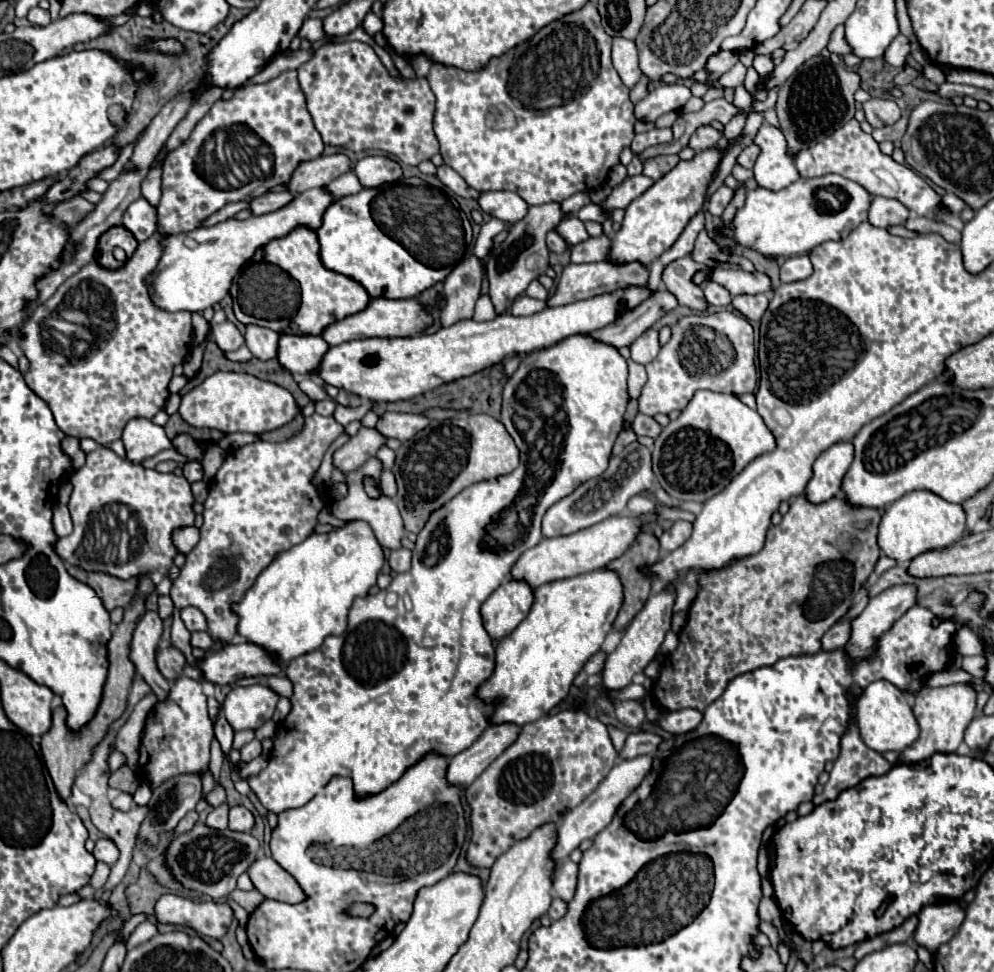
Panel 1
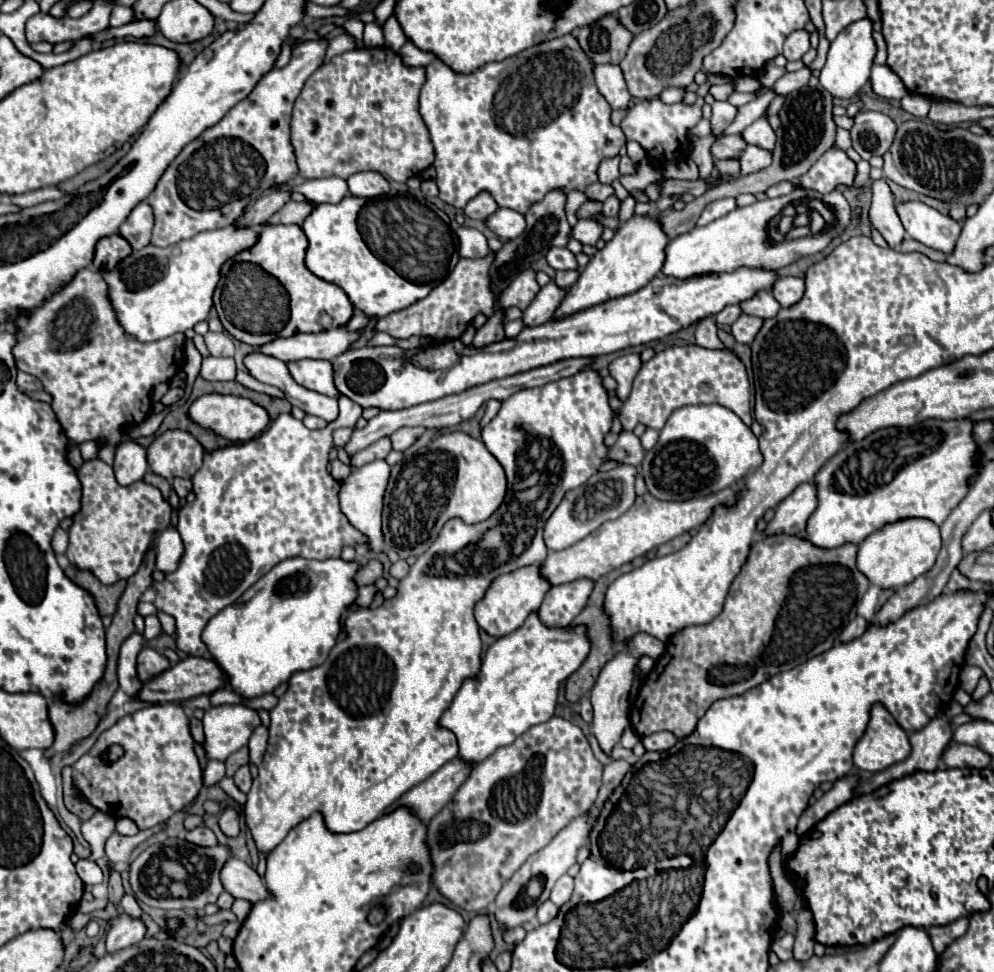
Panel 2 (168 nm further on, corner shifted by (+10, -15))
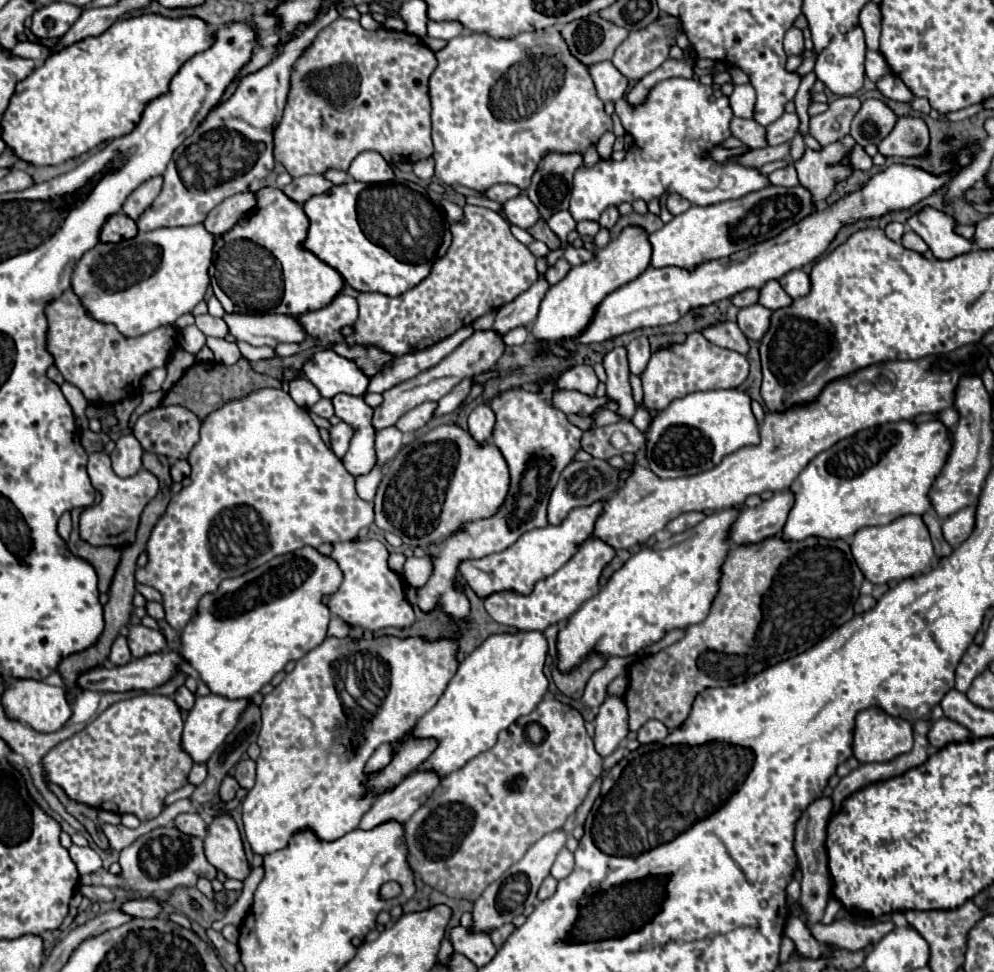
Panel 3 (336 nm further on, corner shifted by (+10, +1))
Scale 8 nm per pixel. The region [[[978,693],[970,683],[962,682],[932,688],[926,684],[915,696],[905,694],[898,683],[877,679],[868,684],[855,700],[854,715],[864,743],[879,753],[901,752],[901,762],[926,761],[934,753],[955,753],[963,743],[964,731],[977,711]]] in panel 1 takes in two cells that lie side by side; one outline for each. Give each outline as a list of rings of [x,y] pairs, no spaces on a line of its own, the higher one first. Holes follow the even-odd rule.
[[[886,679],[872,681],[856,698],[853,709],[860,736],[874,751],[904,752],[906,747],[918,740],[919,726],[912,712],[912,699],[898,683]]]
[[[967,682],[935,689],[923,684],[915,696],[911,697],[912,712],[919,726],[919,737],[901,752],[900,761],[918,763],[928,760],[934,753],[955,753],[963,743],[964,731],[968,724],[978,713],[976,697],[978,697],[976,689]]]

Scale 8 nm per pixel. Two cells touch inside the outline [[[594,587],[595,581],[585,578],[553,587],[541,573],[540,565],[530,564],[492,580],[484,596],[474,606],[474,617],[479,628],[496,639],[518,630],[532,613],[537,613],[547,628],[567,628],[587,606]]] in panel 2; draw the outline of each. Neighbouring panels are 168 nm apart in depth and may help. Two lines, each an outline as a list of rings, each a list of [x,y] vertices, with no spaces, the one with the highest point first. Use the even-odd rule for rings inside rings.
[[[538,564],[516,568],[516,571],[497,576],[484,592],[484,596],[474,606],[476,623],[479,628],[496,639],[512,634],[514,630],[518,630],[524,624],[530,614],[537,613],[550,588],[553,586],[547,578],[544,578]]]
[[[585,578],[550,588],[537,611],[547,628],[567,628],[587,606],[595,581]]]

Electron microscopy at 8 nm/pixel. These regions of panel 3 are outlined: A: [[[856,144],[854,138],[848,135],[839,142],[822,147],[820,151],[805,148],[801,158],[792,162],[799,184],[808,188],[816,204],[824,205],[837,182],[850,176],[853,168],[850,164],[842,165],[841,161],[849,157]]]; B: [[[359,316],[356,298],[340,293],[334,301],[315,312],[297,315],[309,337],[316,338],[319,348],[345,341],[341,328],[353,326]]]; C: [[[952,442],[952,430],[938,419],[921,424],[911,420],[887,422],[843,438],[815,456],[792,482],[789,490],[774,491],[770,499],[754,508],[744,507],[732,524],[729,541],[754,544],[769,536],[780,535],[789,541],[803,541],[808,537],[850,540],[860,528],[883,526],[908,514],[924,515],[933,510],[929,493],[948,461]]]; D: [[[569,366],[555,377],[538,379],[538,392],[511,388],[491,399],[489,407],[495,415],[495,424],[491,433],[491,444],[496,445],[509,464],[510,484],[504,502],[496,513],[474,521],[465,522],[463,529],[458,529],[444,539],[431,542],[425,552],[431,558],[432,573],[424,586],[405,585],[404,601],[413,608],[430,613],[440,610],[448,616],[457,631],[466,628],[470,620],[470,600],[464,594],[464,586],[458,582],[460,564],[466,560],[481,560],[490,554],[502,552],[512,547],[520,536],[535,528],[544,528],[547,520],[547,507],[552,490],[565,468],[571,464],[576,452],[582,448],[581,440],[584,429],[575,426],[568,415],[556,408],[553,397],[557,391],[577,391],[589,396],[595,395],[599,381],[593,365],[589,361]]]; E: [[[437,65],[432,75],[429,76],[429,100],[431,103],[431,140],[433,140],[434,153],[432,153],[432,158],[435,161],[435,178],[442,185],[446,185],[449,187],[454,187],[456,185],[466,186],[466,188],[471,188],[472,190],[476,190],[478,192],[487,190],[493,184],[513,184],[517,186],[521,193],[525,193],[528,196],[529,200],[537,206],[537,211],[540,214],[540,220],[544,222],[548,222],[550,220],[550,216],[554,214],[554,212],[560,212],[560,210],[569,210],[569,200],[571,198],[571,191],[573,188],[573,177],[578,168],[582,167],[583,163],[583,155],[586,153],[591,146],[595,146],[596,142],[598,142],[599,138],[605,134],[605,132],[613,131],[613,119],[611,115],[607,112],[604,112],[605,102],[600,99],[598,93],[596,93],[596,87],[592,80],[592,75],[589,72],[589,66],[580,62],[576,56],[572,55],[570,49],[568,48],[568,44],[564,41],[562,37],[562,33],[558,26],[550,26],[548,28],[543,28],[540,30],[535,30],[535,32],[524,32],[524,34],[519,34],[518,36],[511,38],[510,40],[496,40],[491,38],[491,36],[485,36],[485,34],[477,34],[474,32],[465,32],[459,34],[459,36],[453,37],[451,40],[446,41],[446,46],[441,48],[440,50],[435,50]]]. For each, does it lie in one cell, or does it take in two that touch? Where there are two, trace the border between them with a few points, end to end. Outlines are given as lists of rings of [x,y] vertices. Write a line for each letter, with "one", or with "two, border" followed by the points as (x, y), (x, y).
A: one
B: one
C: two, border (791, 489), (795, 499), (781, 534)
D: one
E: two, border (582, 155), (575, 153), (549, 153), (538, 164), (525, 193)

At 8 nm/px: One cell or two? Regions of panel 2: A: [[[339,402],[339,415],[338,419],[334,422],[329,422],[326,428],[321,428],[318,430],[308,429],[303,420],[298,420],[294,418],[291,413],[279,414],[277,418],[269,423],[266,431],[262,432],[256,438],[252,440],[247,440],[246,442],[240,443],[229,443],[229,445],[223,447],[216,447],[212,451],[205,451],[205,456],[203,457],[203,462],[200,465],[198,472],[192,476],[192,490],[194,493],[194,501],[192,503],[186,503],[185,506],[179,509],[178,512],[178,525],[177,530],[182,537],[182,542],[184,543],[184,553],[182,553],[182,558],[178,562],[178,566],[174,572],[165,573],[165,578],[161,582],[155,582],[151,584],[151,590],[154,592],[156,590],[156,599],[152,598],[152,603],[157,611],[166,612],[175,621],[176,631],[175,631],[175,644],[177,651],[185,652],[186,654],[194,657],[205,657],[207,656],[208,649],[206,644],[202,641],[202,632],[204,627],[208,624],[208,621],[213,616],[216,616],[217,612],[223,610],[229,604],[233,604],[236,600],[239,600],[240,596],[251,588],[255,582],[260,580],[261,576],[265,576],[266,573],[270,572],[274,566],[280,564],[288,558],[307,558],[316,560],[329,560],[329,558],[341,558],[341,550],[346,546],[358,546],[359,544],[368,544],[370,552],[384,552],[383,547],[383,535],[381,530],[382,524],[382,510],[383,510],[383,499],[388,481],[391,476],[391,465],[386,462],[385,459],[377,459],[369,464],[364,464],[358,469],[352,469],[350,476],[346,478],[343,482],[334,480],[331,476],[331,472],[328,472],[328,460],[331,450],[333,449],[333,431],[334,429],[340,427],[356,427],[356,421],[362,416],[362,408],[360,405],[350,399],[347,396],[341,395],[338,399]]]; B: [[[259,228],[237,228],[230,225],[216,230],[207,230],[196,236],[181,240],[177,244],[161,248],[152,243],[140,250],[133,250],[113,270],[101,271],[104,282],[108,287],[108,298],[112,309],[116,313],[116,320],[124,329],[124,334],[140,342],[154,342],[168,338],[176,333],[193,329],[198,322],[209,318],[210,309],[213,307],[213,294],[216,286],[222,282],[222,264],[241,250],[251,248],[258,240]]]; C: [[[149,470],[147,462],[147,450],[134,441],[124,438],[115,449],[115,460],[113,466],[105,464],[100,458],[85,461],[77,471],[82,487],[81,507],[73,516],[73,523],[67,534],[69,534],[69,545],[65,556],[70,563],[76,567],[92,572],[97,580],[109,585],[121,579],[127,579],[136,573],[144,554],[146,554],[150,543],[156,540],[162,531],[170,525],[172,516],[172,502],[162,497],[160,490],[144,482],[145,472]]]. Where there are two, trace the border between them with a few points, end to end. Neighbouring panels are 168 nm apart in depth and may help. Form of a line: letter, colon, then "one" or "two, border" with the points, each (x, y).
A: two, border (341, 482), (338, 492), (340, 510), (348, 521), (367, 537), (367, 543)
B: one
C: two, border (113, 466), (113, 476), (121, 485), (128, 485), (138, 479), (142, 480)

